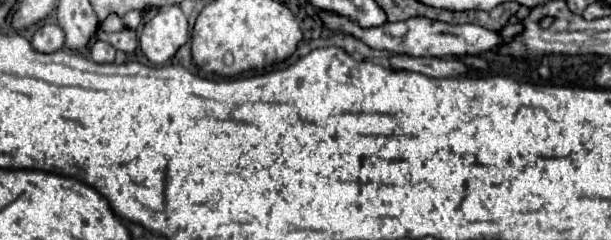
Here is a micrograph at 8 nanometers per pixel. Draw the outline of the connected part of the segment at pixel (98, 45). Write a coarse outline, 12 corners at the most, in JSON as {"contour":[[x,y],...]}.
{"contour":[[96,40],[90,58],[100,64],[114,62],[116,50],[104,40]]}

